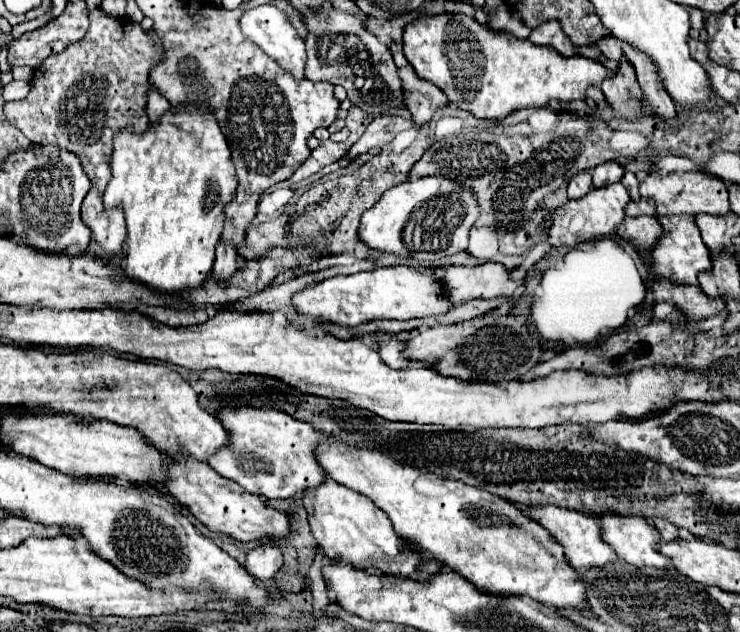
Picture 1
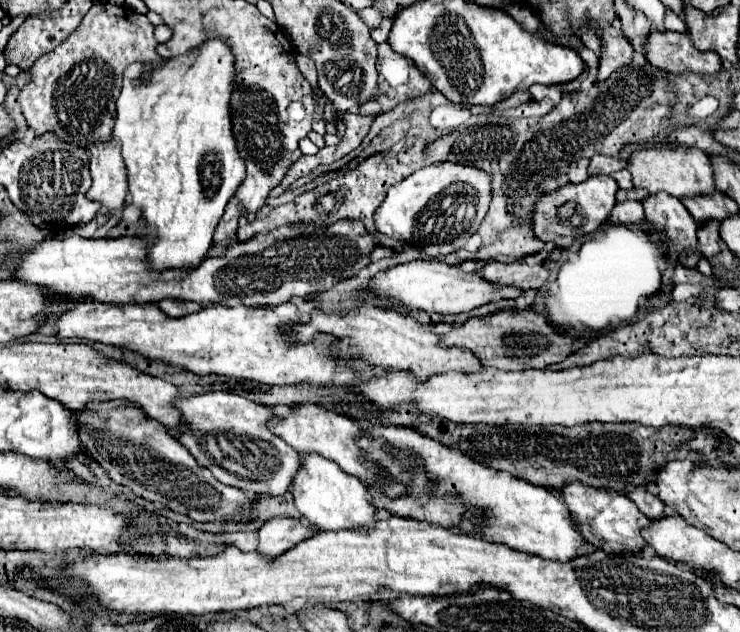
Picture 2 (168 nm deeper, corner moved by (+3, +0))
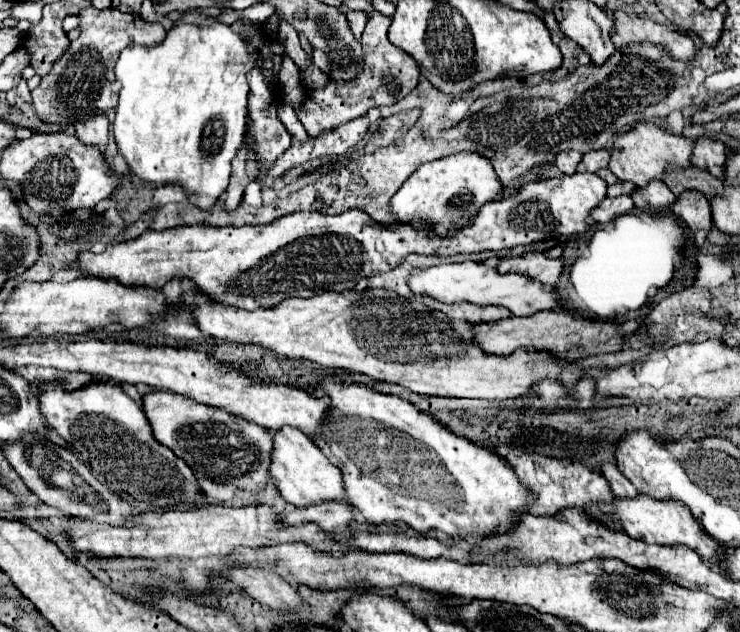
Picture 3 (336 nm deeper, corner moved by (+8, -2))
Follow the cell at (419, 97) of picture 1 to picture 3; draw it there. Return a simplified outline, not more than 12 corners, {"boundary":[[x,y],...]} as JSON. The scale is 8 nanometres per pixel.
{"boundary":[[369,16],[365,70],[349,86],[307,92],[297,116],[311,138],[395,104],[417,86],[417,62]]}

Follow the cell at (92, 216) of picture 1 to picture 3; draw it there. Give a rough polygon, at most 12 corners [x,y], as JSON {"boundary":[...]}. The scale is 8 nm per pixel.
{"boundary":[[91,118],[75,126],[75,136],[107,150],[109,120]]}

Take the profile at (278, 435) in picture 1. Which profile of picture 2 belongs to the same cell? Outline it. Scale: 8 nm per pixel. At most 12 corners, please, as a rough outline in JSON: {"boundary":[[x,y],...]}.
{"boundary":[[238,394],[180,398],[174,436],[218,482],[280,496],[300,456]]}

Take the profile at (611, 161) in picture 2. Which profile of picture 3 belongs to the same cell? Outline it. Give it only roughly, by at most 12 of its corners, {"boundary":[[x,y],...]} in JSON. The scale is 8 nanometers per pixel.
{"boundary":[[609,152],[585,154],[577,172],[597,172],[609,166]]}

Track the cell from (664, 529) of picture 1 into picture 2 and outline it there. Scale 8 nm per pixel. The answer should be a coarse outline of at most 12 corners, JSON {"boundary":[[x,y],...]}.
{"boundary":[[646,488],[624,492],[650,520],[664,516],[664,504]]}

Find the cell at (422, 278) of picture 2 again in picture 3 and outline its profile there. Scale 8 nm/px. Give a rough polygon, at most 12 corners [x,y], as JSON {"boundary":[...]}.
{"boundary":[[479,262],[411,270],[415,296],[505,306],[557,310],[553,290]]}

